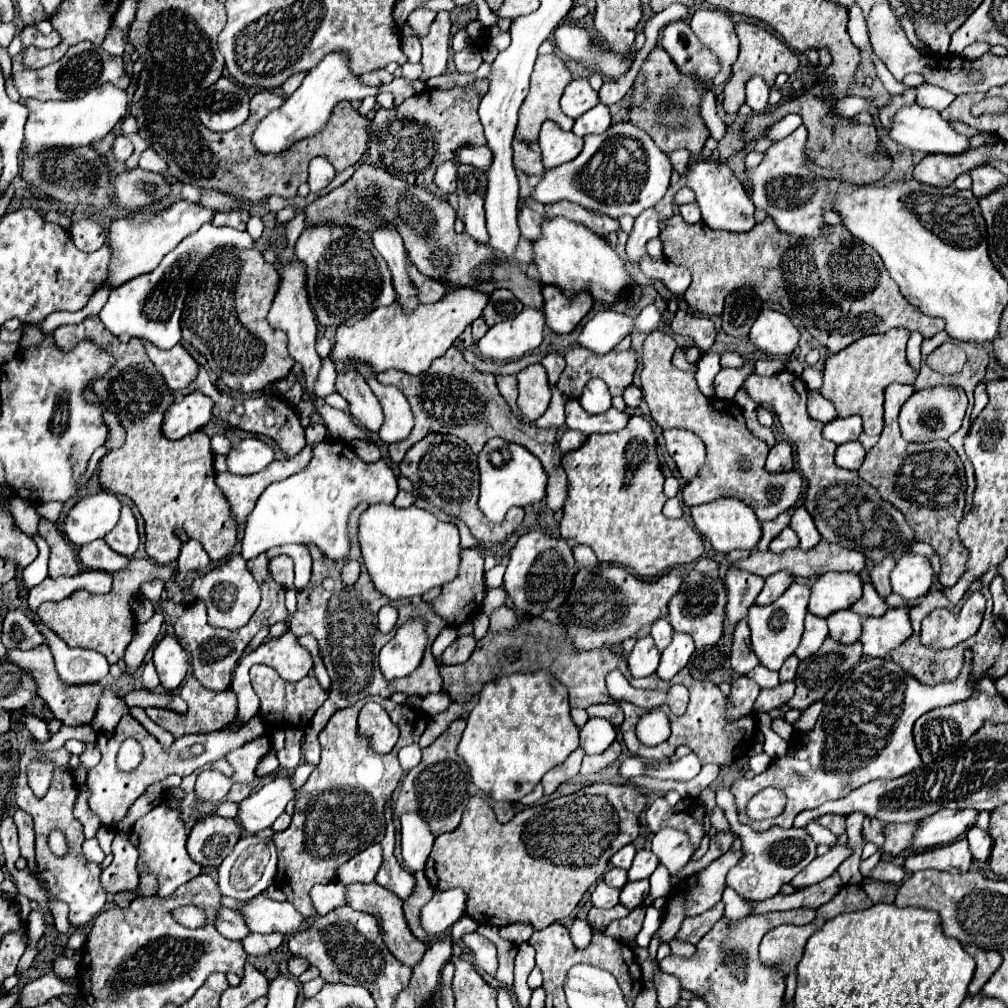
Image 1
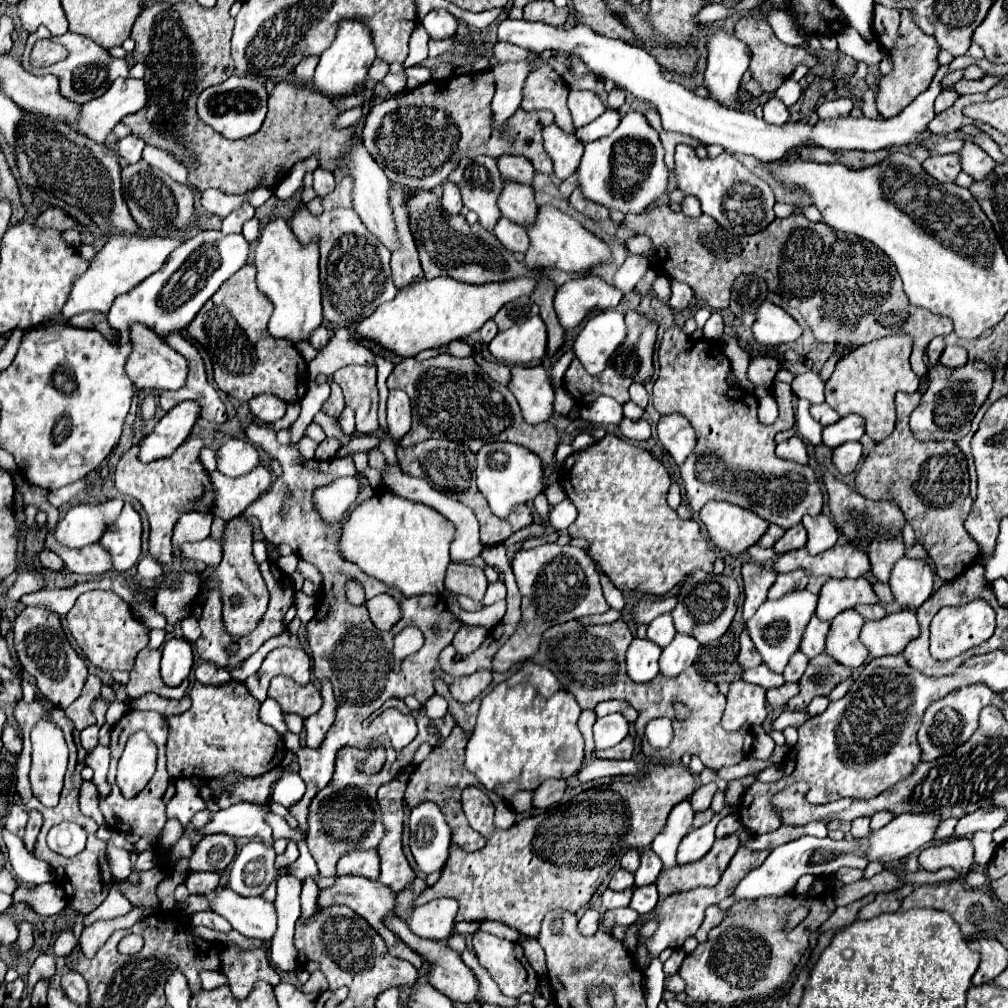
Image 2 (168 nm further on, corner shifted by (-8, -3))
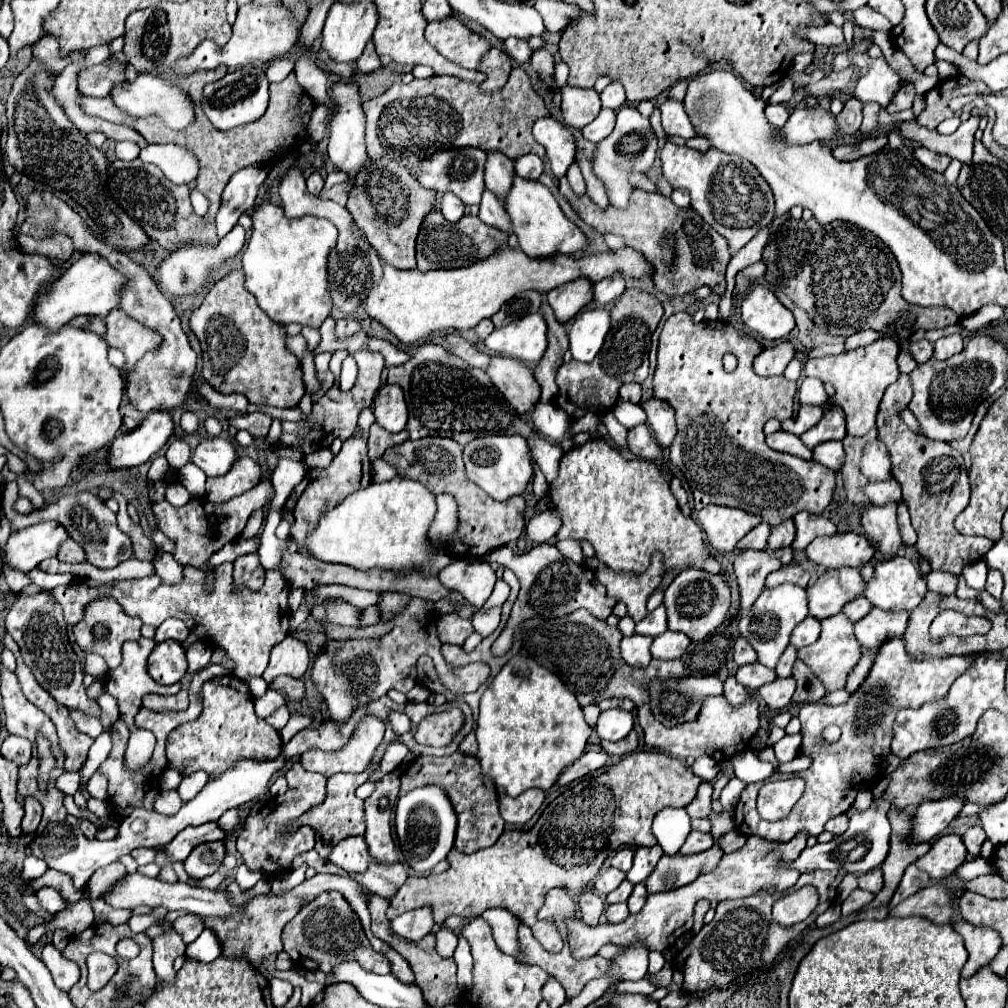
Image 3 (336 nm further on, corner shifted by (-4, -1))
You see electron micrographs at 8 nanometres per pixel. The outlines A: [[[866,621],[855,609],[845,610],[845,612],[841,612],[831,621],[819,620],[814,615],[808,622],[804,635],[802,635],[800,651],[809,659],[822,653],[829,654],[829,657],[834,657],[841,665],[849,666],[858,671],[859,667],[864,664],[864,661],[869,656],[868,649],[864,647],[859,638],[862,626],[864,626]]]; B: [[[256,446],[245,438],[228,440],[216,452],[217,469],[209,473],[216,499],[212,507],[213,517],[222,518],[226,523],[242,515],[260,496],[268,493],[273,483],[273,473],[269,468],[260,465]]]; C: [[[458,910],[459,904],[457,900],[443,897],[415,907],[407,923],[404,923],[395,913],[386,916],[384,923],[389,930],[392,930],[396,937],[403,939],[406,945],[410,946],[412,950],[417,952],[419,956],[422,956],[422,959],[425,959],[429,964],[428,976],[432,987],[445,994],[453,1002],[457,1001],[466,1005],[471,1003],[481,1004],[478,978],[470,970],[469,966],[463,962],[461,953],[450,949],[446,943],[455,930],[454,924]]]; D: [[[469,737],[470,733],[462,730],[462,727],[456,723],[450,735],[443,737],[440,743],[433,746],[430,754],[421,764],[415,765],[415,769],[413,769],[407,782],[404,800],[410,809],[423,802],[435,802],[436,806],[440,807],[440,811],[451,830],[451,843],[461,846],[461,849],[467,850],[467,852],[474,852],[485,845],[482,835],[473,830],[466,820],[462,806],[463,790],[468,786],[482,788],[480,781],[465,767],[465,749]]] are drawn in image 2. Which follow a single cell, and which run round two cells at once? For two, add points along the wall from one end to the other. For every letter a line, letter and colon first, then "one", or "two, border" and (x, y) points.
A: two, border (831, 621), (825, 640), (825, 652)
B: two, border (259, 465), (237, 477), (230, 477), (216, 469)
C: two, border (406, 923), (408, 928), (419, 936), (445, 942)
D: one

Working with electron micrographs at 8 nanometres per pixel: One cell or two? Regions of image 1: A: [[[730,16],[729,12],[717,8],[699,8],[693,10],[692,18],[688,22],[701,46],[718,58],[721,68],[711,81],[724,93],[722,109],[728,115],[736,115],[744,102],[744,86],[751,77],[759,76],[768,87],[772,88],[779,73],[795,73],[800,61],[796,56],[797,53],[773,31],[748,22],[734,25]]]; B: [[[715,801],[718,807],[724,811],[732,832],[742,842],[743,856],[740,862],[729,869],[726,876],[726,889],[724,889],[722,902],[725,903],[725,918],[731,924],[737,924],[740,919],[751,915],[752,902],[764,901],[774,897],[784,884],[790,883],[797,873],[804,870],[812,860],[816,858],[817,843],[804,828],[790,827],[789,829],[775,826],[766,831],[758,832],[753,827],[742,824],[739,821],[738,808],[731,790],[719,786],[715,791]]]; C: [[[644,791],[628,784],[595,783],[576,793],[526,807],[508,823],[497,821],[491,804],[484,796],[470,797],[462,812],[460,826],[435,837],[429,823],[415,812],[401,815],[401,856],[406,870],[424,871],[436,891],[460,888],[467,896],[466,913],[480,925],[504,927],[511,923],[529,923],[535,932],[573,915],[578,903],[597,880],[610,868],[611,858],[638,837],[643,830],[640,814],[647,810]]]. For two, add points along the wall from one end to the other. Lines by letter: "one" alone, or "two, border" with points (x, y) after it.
A: two, border (735, 25), (734, 31), (738, 39), (738, 55), (731, 66), (729, 78), (721, 88)
B: two, border (726, 886), (730, 886), (739, 895), (751, 902)
C: two, border (435, 837), (429, 854), (423, 870)

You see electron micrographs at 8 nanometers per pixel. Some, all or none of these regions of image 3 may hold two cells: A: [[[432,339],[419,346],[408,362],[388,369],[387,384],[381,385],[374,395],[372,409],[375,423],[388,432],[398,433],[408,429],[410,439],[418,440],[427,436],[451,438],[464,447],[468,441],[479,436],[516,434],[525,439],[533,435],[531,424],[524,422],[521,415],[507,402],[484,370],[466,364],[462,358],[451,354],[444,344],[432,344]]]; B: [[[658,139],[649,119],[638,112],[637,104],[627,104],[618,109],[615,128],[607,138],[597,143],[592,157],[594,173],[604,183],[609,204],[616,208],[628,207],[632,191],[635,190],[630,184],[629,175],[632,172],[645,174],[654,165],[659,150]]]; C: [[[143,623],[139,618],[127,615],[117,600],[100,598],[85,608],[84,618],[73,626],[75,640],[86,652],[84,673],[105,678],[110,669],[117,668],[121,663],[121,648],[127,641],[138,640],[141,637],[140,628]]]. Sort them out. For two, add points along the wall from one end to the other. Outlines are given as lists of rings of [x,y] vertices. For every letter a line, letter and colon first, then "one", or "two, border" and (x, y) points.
A: two, border (387, 383), (397, 385), (403, 392), (408, 413), (407, 428)
B: one
C: two, border (87, 653), (92, 651), (98, 654), (105, 661), (109, 669)

